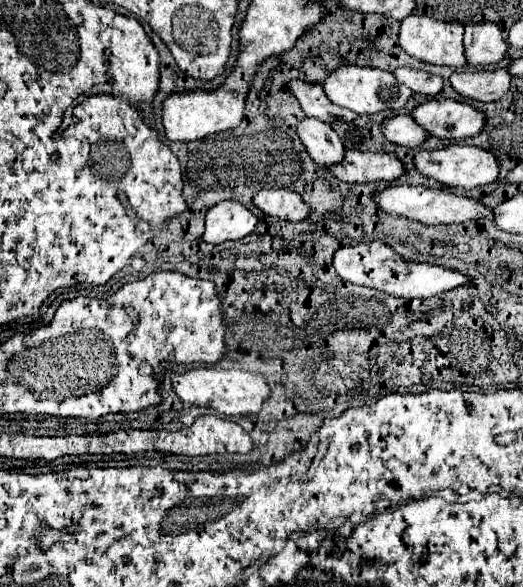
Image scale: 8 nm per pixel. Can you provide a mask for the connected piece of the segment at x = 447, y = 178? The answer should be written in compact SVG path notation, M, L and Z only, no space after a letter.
M449 145L433 151L417 151L413 155L413 163L419 175L435 179L441 185L451 189L475 189L475 187L489 185L499 177L497 159L489 151L481 147L471 147L471 145Z

